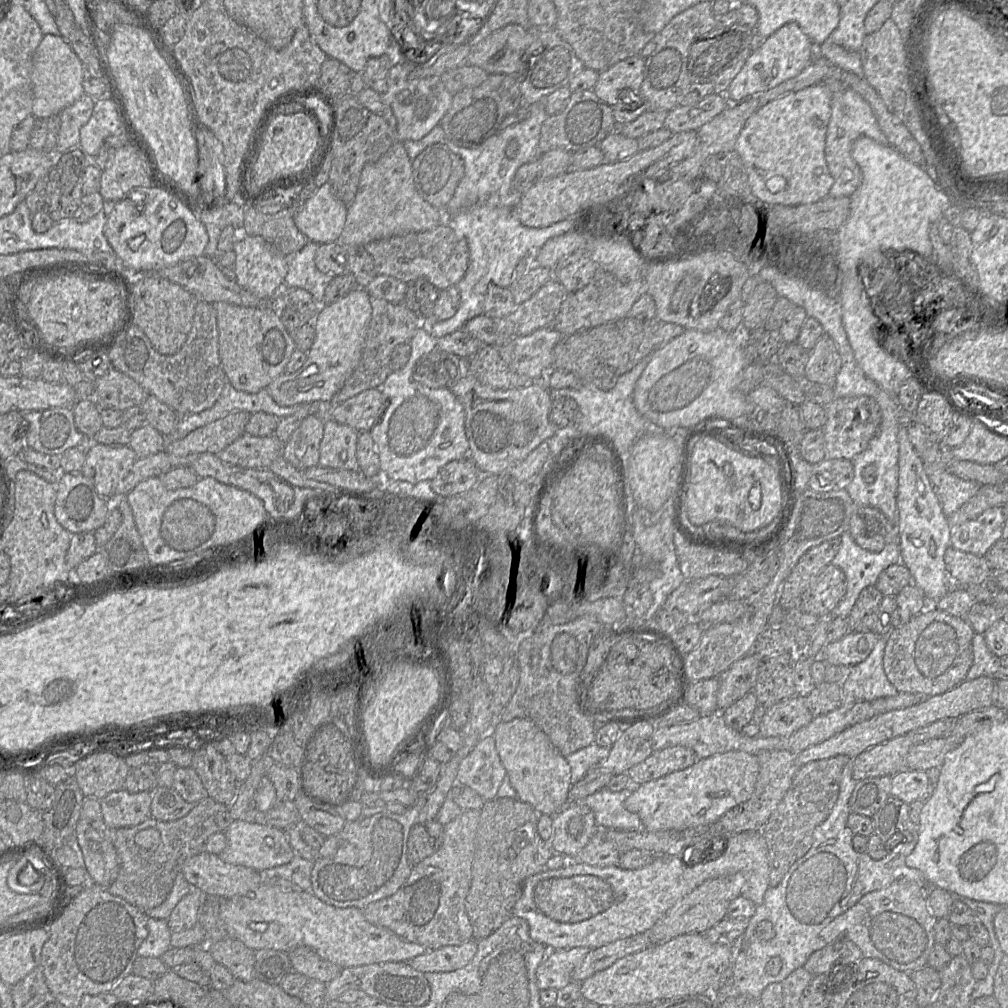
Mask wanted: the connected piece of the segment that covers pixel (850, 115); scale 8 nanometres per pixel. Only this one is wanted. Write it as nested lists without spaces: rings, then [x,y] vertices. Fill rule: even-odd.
[[[844,87],[832,96],[831,117],[826,132],[825,159],[834,180],[828,196],[850,197],[859,187],[862,173],[852,157],[852,146],[860,137],[868,137],[881,145],[889,145],[869,104],[856,91]]]

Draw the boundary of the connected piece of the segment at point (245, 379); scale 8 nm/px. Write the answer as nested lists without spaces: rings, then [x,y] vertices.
[[[213,303],[218,328],[218,354],[227,381],[242,392],[257,393],[285,373],[296,344],[283,325],[279,309],[272,306],[243,307]]]

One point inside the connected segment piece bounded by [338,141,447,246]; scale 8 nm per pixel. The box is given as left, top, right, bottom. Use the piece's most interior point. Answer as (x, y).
(386, 204)

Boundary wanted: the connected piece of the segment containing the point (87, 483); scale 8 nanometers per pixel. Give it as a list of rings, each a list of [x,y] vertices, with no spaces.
[[[80,472],[59,473],[54,513],[68,532],[94,532],[104,524],[109,510],[110,500],[97,493],[90,478]]]

